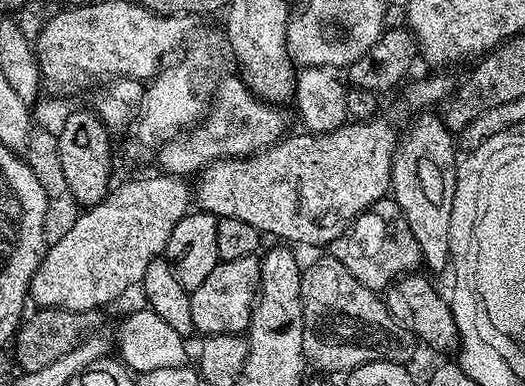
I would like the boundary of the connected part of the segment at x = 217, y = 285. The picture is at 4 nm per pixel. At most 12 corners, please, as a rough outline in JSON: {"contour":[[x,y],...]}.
{"contour":[[225,259],[191,291],[201,336],[244,335],[260,259]]}

